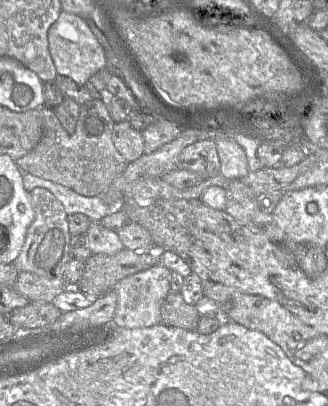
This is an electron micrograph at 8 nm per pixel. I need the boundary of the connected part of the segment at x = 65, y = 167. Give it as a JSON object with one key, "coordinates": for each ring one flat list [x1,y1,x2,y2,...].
{"coordinates":[[93,97,88,102,80,105,79,117,73,134,68,134,60,124,53,108,42,106,35,108,40,110,42,119,42,137,36,146,25,156,17,159,16,165,23,171,34,176,61,184,76,193,94,197,103,193,127,166,127,160,118,152,112,141,112,129,115,124,111,118,107,105,100,99]]}

